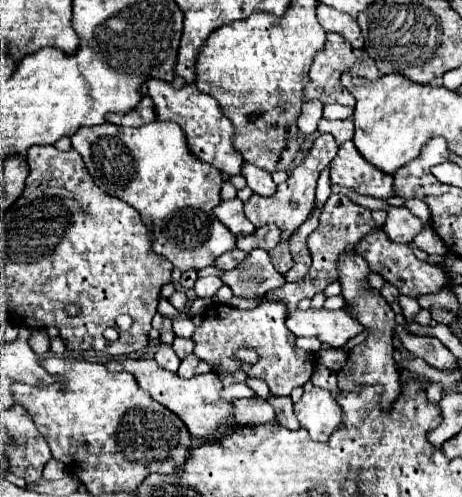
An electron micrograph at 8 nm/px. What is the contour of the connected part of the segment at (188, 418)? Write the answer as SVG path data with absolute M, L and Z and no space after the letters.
M118 359L118 361L109 361L106 367L112 372L128 371L132 373L140 389L150 393L154 401L164 403L172 413L176 413L188 425L188 431L192 433L192 437L212 439L216 431L234 417L234 405L220 397L222 383L214 371L204 373L204 375L194 375L190 379L182 379L176 373L170 373L158 367L154 359Z

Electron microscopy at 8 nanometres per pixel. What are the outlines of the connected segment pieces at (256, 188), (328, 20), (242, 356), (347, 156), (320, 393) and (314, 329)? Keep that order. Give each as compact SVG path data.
M244 163L244 167L242 167L242 175L246 177L248 187L250 187L254 193L264 195L264 197L276 193L276 183L272 181L272 177L270 177L268 171L258 169L258 167L250 165L250 163Z
M324 3L318 5L316 15L318 15L320 25L322 25L328 33L338 33L338 35L342 35L348 43L352 43L352 47L362 49L364 39L362 39L362 33L360 33L360 27L358 27L356 19L352 19L352 17L348 17L346 13L336 11L336 9L332 9L332 7L324 5Z
M242 347L242 349L238 349L236 353L234 353L234 357L240 361L240 363L248 363L248 365L254 365L260 357L258 357L258 353L252 349L252 347Z
M352 141L340 145L338 155L330 163L330 179L332 183L352 189L360 195L370 195L376 199L394 197L392 175L378 171L370 165L354 147Z
M314 387L312 391L306 391L294 405L294 411L300 425L316 441L322 441L322 435L334 433L342 427L342 409L326 389Z
M294 309L286 317L286 327L298 337L316 337L332 347L342 347L364 327L348 313L348 309Z

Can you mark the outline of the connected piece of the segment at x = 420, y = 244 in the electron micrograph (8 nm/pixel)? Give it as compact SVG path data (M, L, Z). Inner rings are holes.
M426 225L414 239L412 239L412 245L430 253L430 255L444 255L446 253L446 247L442 243L442 239L434 233L434 229L430 225Z

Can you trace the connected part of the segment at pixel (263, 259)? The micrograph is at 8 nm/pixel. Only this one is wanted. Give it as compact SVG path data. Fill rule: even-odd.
M264 249L250 251L250 255L236 269L222 275L222 281L234 291L236 297L244 299L264 297L270 289L278 289L286 283L274 269L270 255Z

